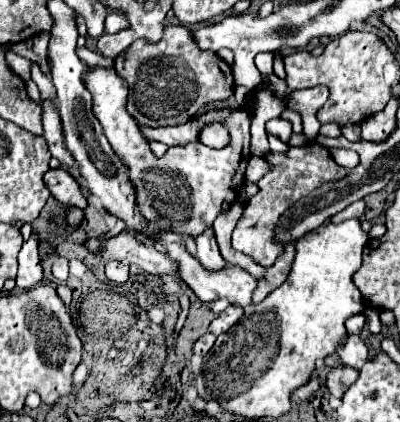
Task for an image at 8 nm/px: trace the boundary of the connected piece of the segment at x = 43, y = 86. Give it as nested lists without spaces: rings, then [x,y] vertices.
[[[35,63],[31,65],[31,79],[35,81],[35,85],[37,85],[39,93],[41,93],[41,103],[45,103],[45,101],[55,103],[55,87],[53,87],[49,77],[45,77],[41,71],[37,71]]]

